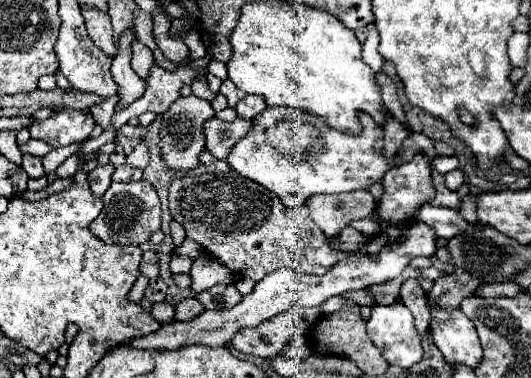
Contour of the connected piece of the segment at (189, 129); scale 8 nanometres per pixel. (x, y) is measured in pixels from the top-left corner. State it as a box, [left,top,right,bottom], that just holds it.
[159,96,215,174]

